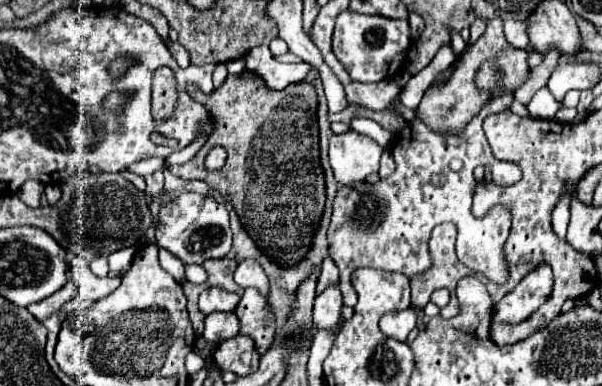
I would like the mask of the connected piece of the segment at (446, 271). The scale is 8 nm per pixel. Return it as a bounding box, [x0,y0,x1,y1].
[410,225,472,319]

